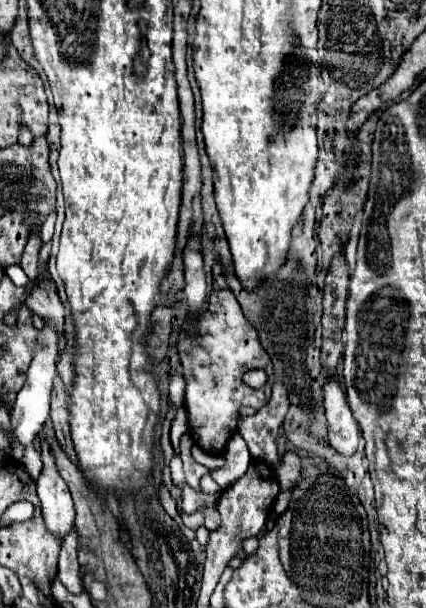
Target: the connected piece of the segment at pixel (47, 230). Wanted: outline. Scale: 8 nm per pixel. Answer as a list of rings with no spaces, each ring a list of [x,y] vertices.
[[[52,212],[50,216],[46,219],[46,222],[42,225],[42,230],[40,231],[40,236],[43,244],[48,243],[51,241],[54,229],[55,229],[55,221],[56,221],[57,214],[56,212]]]

